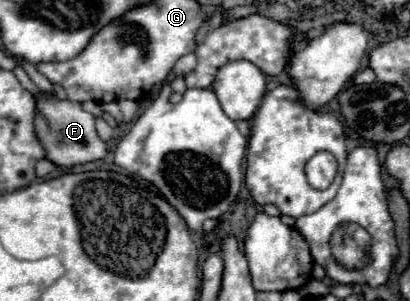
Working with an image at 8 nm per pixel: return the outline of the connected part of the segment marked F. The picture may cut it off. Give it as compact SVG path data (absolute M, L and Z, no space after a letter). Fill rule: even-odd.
M53 94L37 98L35 106L35 136L45 150L45 160L57 166L77 166L105 158L107 144L99 138L95 130L95 116L85 112L81 102L61 100Z

